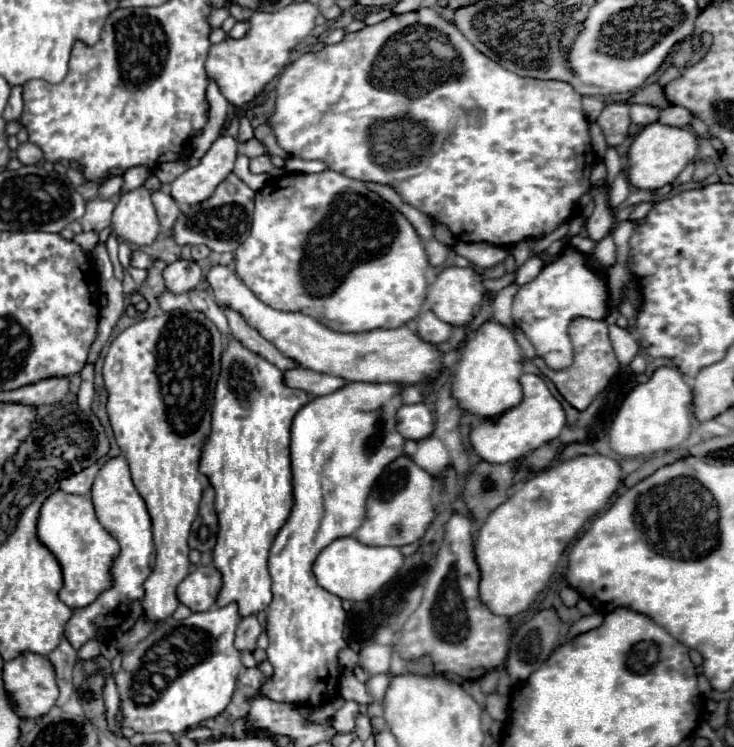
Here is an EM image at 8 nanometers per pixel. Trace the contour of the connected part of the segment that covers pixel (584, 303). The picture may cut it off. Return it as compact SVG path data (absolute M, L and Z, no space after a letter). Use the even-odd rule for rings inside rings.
M568 246L560 252L560 256L542 268L542 272L528 284L524 284L512 308L514 326L526 334L526 338L534 344L536 354L552 368L564 370L572 364L572 342L568 336L568 326L576 318L594 318L604 320L608 314L608 306L604 304L604 284L584 268L584 254L576 248Z

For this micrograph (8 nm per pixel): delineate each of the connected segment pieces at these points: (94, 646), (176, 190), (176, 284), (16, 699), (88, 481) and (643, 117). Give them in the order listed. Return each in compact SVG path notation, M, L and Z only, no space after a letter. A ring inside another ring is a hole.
M90 640L90 642L86 642L86 644L80 648L80 652L78 652L78 656L80 656L82 660L96 658L98 654L100 654L100 648L98 648L98 642L96 642L96 640Z
M222 134L202 156L198 166L186 170L170 184L170 196L178 204L200 204L200 200L212 196L216 184L232 172L236 154L236 140Z
M176 260L164 268L164 280L168 290L188 292L202 280L202 268L194 260Z
M24 654L16 660L10 660L4 664L4 688L10 700L10 706L22 720L34 720L44 716L52 710L58 698L58 688L54 680L54 668L44 656L32 656Z
M92 464L92 466L88 466L88 468L84 468L82 472L64 478L64 480L60 482L60 488L62 488L64 492L70 492L70 494L86 494L86 492L90 492L92 482L94 482L98 470L100 470L100 464Z
M634 104L630 106L630 118L634 124L652 124L654 120L658 120L658 108L646 106L646 104Z

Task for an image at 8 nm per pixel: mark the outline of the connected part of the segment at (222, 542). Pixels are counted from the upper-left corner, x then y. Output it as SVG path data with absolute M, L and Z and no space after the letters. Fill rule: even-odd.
M232 336L222 356L222 372L214 392L212 406L212 432L202 446L200 472L208 476L216 492L218 514L218 540L212 552L214 568L222 574L222 588L216 606L236 602L242 618L258 614L272 602L268 580L268 552L278 530L286 522L292 508L292 472L290 472L290 424L294 414L310 400L306 392L282 384L282 370L260 358L258 354L242 348Z

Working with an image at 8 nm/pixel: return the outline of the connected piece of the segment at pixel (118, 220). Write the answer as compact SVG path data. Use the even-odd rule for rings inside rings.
M144 186L120 194L112 214L112 232L136 246L146 246L156 240L160 224L150 200L150 192Z

